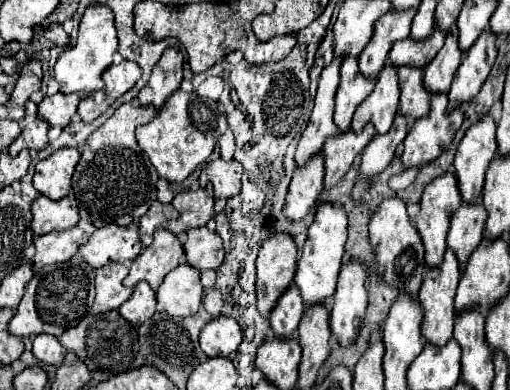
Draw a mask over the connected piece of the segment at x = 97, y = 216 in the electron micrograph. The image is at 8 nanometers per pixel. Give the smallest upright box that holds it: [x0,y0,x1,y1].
[72,103,158,227]

